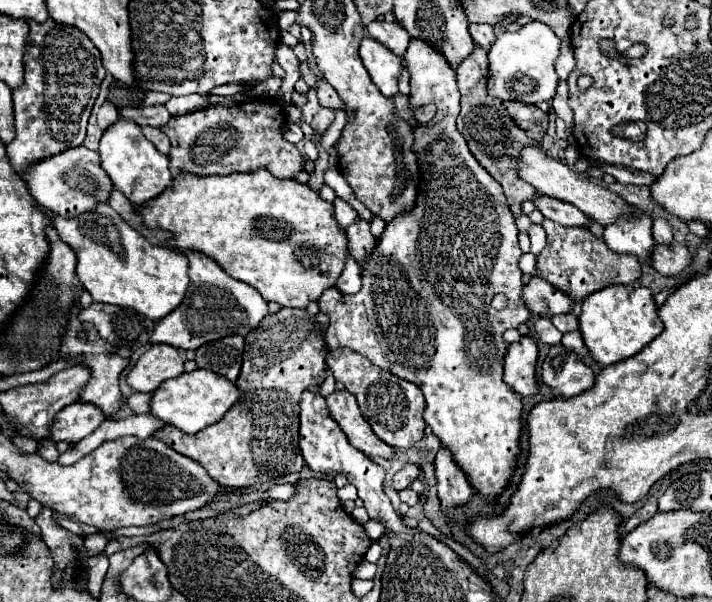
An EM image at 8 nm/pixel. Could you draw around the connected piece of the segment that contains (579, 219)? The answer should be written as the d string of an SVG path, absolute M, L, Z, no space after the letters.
M544 194L534 196L532 202L548 220L554 220L562 226L588 226L588 216L584 216L576 206L568 202L562 202L558 198L544 196Z

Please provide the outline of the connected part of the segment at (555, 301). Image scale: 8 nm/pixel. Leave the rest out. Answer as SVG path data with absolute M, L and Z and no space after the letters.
M532 276L522 288L522 302L532 314L554 316L566 314L572 308L572 300L566 294L560 294L552 284L544 282L538 276Z

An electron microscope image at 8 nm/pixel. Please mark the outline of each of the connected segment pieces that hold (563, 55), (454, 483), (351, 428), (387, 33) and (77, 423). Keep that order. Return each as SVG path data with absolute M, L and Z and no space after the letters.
M568 42L562 44L560 56L556 60L556 72L561 80L566 80L574 66L574 58L572 58L572 46Z
M440 448L434 460L434 466L436 466L438 498L440 498L442 510L448 512L450 508L464 506L472 496L472 486L468 484L466 474L450 458L450 450Z
M348 390L330 394L326 398L326 404L328 404L330 416L344 430L344 434L348 436L348 440L354 448L358 448L360 452L364 452L370 458L374 458L374 456L390 458L394 454L394 450L390 446L384 446L384 442L380 442L380 438L376 438L376 434L372 434L372 428L360 414L356 398L352 394L348 394Z
M374 20L368 24L368 34L382 42L384 46L388 46L394 54L402 56L408 48L410 42L410 34L398 24L398 22L384 22L384 20Z
M74 402L74 404L66 406L64 410L60 410L60 414L54 416L50 432L48 432L48 440L52 440L54 444L68 442L70 446L74 446L76 442L80 442L82 438L92 434L102 424L102 420L104 420L104 416L102 416L100 408L96 408L92 404Z

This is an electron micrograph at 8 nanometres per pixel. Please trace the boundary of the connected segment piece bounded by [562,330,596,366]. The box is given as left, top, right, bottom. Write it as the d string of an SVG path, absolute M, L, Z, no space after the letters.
M578 330L564 334L564 336L562 336L562 344L564 344L568 350L574 350L574 352L578 354L578 358L580 358L584 364L588 364L588 366L596 366L594 358L588 354L588 348L584 346L584 342L582 342Z

